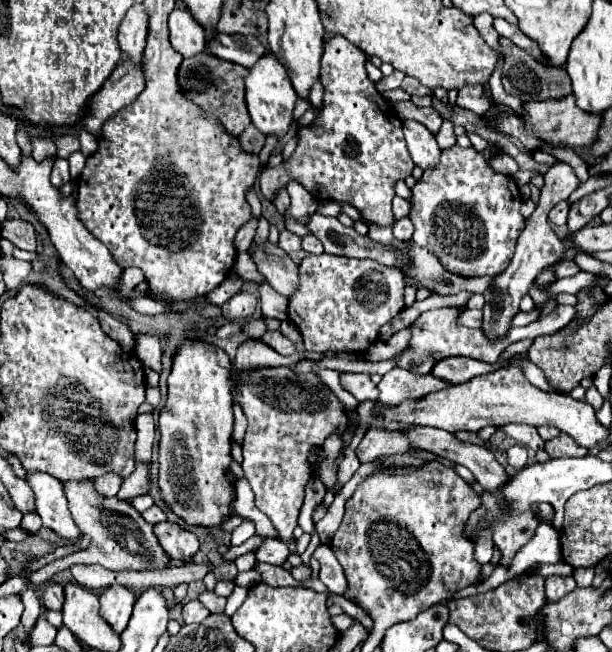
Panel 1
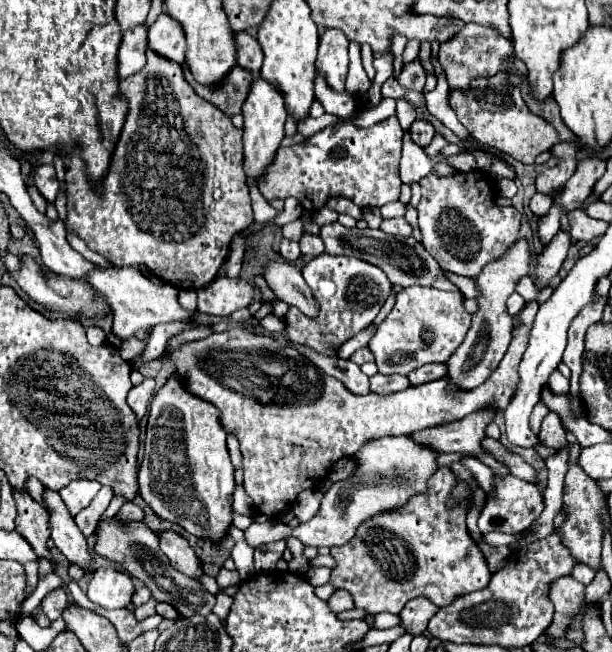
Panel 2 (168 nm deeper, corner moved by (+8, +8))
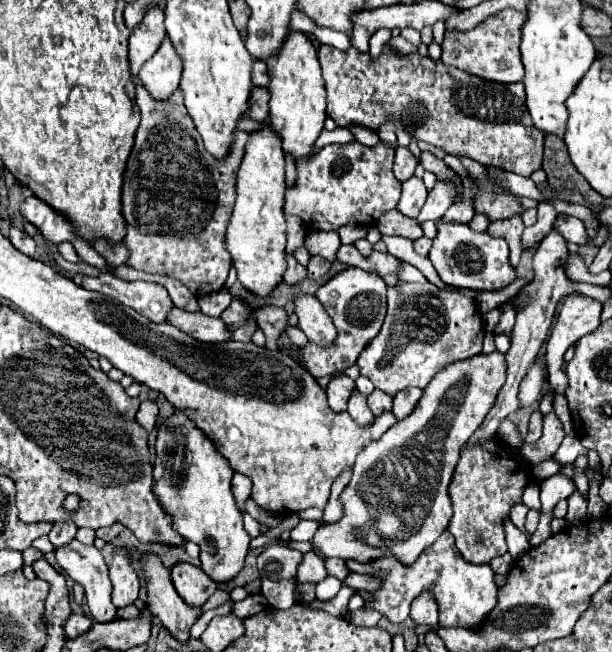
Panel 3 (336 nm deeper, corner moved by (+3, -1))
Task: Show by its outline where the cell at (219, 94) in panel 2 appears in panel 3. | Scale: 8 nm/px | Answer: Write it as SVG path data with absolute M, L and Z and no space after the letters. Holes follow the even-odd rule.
M255 87L253 93L249 95L249 111L245 115L255 121L265 121L269 117L267 103L269 103L269 91L265 87Z

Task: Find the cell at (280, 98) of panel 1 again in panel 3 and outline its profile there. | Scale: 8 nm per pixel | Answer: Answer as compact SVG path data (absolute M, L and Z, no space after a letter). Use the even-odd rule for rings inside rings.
M265 125L249 133L245 147L245 159L241 161L237 175L237 201L227 231L227 249L233 265L237 267L239 281L257 295L269 295L281 281L285 271L285 217L283 217L283 195L285 195L285 155L281 151L281 137L271 125Z

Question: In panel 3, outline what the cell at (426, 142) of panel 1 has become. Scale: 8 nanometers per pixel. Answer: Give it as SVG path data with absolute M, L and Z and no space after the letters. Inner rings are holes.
M413 175L403 183L403 195L401 195L397 209L407 217L417 217L425 199L427 199L427 187L423 179Z

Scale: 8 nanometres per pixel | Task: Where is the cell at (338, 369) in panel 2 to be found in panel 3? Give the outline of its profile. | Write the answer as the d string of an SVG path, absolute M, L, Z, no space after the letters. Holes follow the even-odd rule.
M353 389L351 397L347 401L347 411L359 425L367 425L367 423L373 421L373 413L369 411L367 397L359 389Z

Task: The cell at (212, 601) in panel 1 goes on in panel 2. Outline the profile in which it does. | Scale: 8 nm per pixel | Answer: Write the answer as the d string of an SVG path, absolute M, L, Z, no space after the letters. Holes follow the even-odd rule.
M110 518L98 526L96 536L98 536L98 542L96 542L94 550L106 560L122 564L122 568L128 574L142 580L154 600L176 606L176 612L184 618L192 618L196 614L206 616L212 612L216 598L198 580L188 578L186 574L180 574L178 570L174 570L170 566L168 558L162 554L162 550L158 546L158 536L146 524L142 524L142 522L122 524L122 522Z

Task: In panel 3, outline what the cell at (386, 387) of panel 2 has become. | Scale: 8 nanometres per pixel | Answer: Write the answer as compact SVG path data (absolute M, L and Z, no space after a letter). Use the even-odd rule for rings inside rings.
M375 389L375 391L367 397L367 403L369 403L369 409L373 411L373 415L379 415L379 413L389 411L389 409L393 407L393 397L391 397L391 395L385 395L385 391Z

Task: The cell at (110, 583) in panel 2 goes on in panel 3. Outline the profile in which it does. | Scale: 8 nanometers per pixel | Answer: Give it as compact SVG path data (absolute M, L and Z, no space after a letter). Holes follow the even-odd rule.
M119 549L113 557L113 563L109 567L109 577L113 583L113 605L117 609L131 605L139 595L141 583L123 549Z

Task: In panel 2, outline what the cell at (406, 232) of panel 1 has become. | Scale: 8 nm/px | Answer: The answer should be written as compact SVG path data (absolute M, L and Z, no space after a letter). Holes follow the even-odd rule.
M406 218L384 220L380 230L384 230L386 234L396 234L396 236L412 236L412 226L406 222Z

